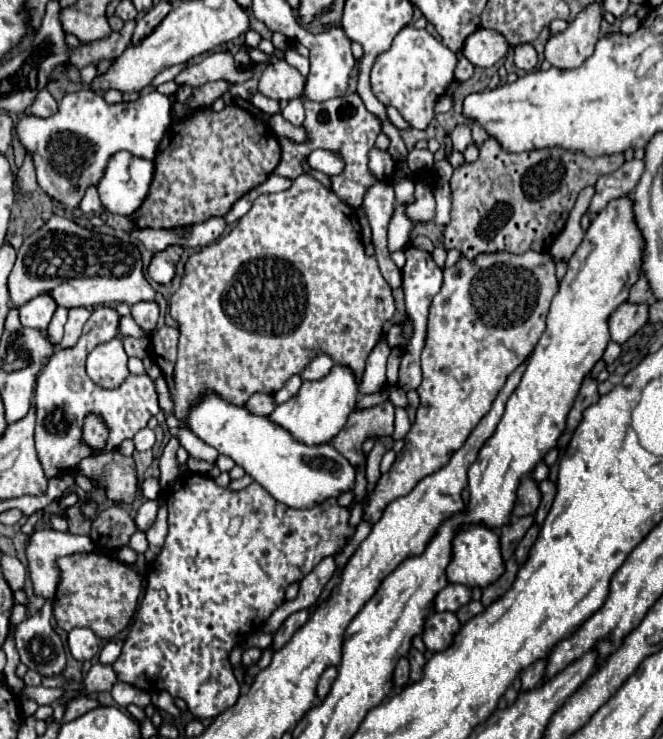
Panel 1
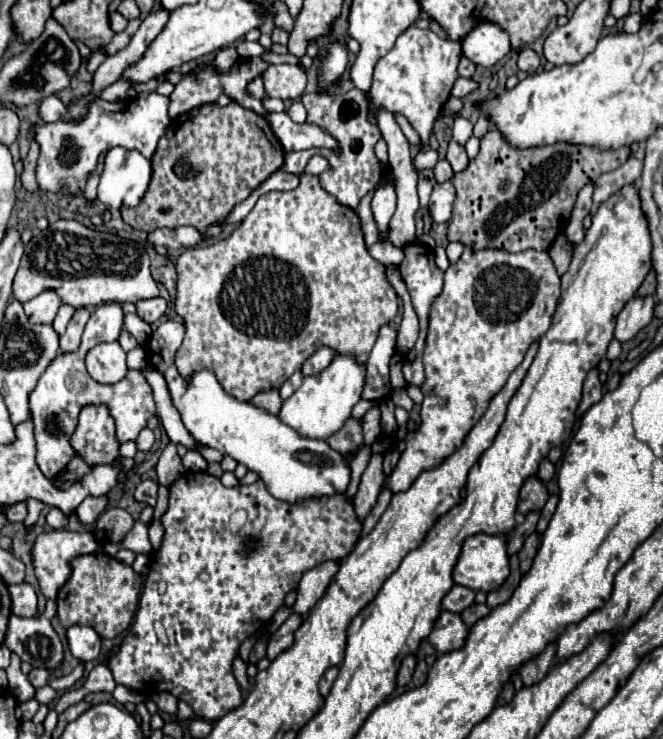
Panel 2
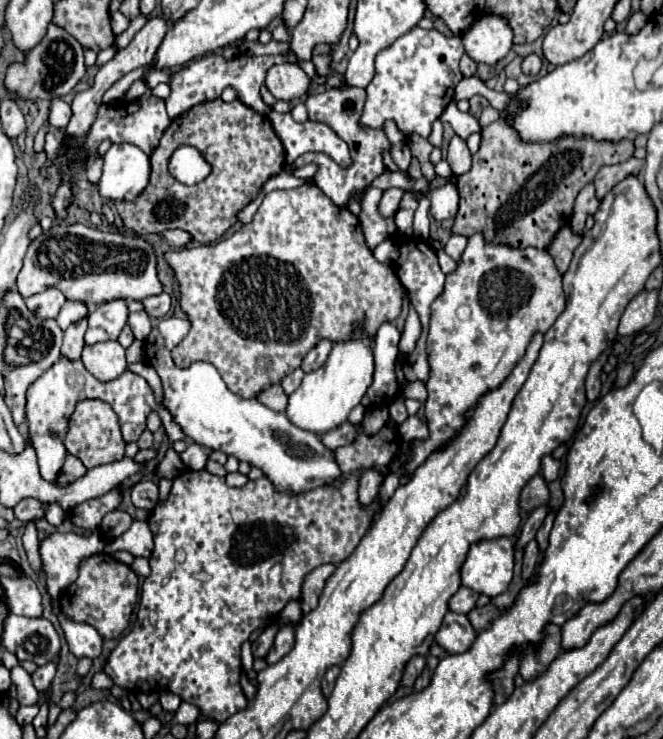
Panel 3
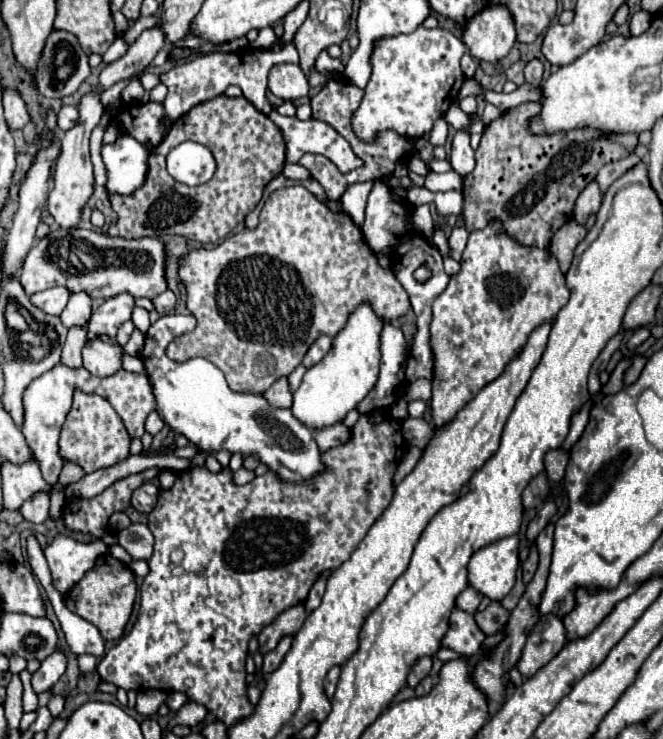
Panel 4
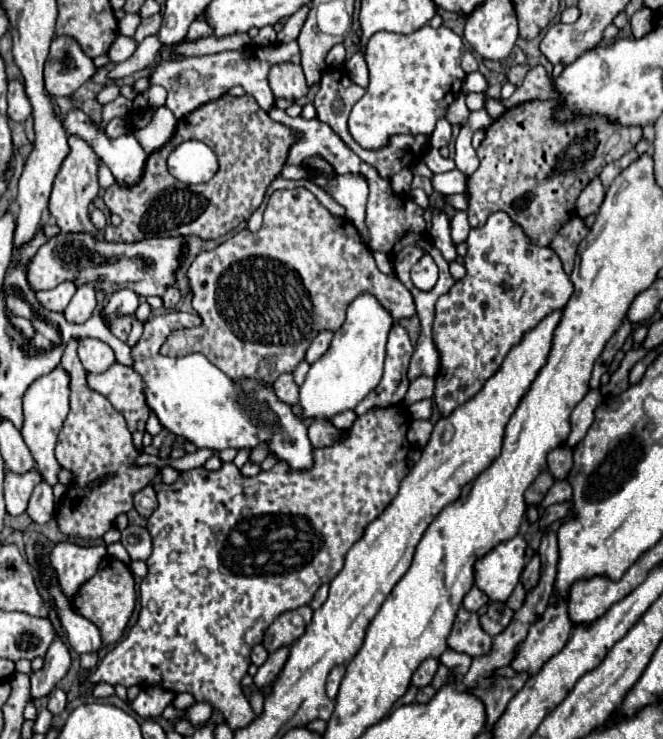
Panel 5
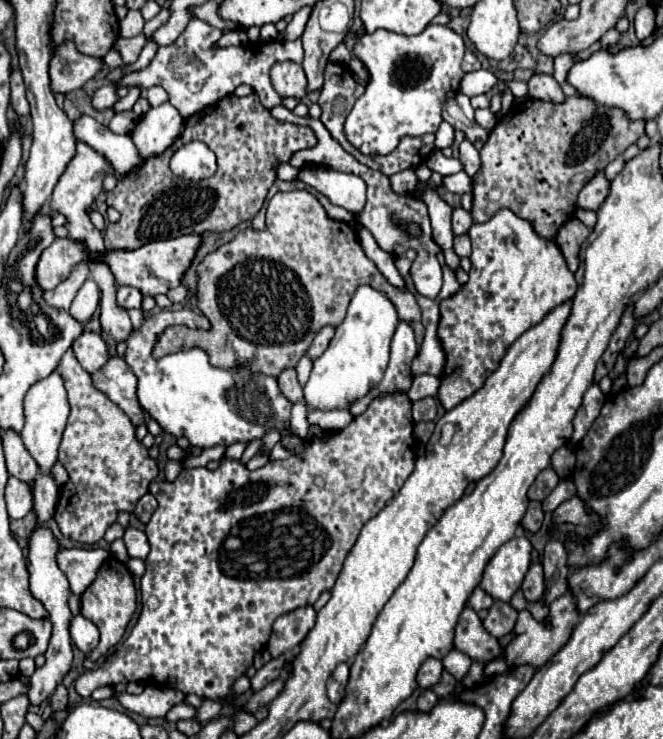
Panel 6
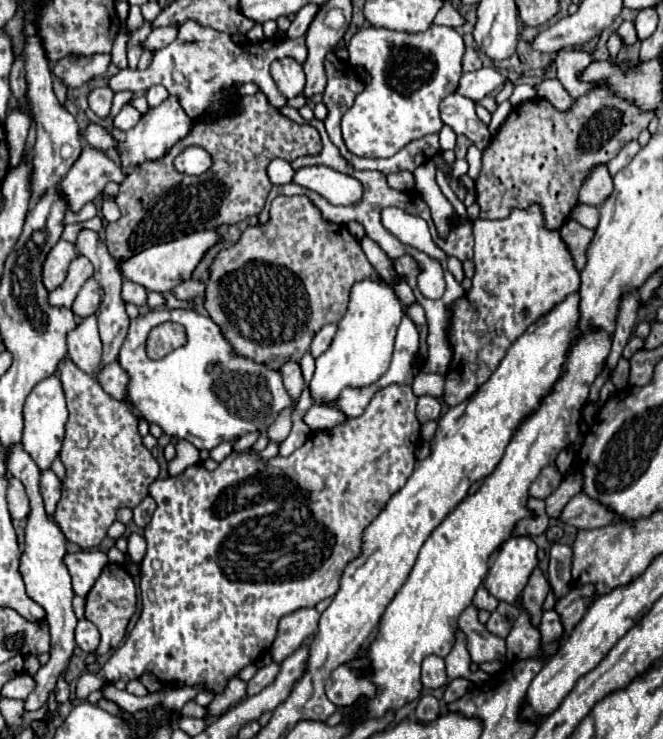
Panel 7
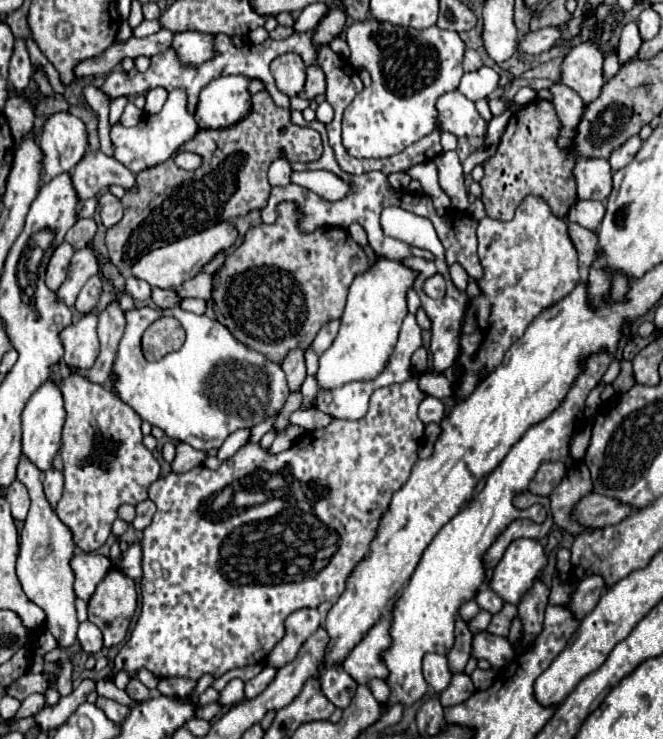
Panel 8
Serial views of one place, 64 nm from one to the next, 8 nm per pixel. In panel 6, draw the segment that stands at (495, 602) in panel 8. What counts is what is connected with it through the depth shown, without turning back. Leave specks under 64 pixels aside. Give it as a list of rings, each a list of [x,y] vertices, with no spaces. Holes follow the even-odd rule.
[[[476,588],[476,590],[472,592],[470,600],[468,600],[468,606],[478,612],[478,610],[484,610],[484,608],[488,610],[488,608],[492,606],[492,602],[494,602],[494,600],[492,600],[492,596],[488,596],[488,592],[484,592],[482,588]]]

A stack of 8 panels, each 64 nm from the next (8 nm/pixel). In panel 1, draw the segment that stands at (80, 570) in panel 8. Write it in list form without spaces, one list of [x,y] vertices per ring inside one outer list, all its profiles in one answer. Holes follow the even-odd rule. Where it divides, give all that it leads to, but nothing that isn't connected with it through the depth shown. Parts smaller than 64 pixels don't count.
[[[52,528],[36,530],[30,536],[30,544],[26,548],[28,570],[34,582],[34,594],[52,600],[62,576],[56,562],[58,558],[76,552],[94,552],[92,540],[88,536],[58,532]]]

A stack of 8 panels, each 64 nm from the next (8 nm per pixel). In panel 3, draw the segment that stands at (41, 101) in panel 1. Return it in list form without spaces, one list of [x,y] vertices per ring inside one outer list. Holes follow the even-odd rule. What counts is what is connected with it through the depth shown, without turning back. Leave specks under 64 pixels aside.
[[[54,98],[52,100],[52,108],[50,108],[50,126],[54,126],[54,128],[66,128],[68,122],[70,122],[70,118],[72,118],[70,104],[66,104],[60,98]]]

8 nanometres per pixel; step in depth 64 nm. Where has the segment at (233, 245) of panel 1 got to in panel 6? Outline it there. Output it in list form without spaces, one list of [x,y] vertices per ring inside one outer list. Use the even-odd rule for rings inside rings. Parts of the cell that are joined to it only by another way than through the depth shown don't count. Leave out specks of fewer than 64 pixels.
[[[306,190],[278,192],[268,202],[266,228],[254,230],[246,228],[238,236],[220,246],[216,252],[208,254],[202,264],[198,264],[198,308],[210,320],[212,330],[190,329],[186,326],[171,326],[158,338],[152,355],[156,359],[165,355],[200,346],[210,354],[210,362],[216,368],[232,368],[236,364],[246,364],[254,372],[264,372],[278,376],[284,368],[296,366],[298,360],[308,352],[314,336],[322,326],[338,326],[344,316],[352,292],[360,284],[370,284],[382,290],[398,310],[400,320],[420,322],[422,312],[418,302],[408,290],[398,290],[386,282],[372,260],[360,248],[356,230],[346,222],[330,220],[322,204]]]

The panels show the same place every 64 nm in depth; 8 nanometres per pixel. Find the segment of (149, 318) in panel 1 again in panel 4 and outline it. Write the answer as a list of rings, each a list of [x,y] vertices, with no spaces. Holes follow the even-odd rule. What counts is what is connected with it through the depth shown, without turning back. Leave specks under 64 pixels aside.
[[[166,290],[166,292],[162,292],[160,296],[156,296],[152,302],[154,302],[154,308],[156,308],[160,314],[168,314],[168,312],[174,310],[176,296],[174,296],[172,290]]]

